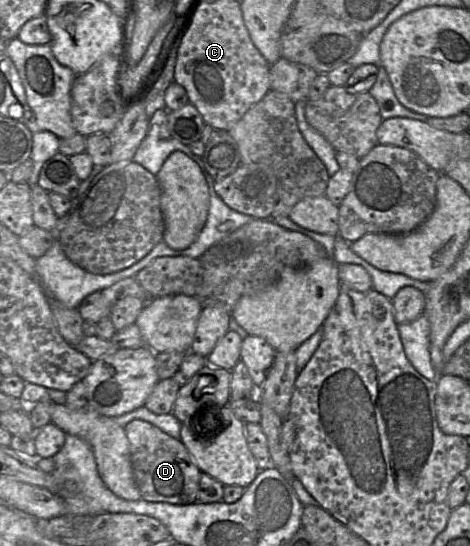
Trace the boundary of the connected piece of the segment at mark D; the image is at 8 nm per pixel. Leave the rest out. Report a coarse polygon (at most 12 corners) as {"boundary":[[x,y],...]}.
{"boundary":[[125,426],[141,498],[189,505],[201,470],[181,440]]}

